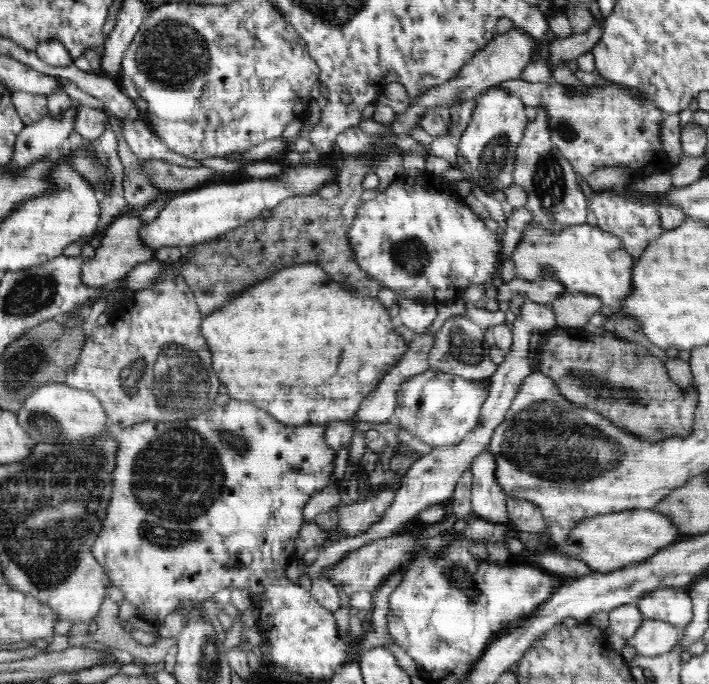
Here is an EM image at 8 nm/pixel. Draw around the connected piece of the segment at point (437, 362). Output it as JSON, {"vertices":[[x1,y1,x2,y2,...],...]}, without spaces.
{"vertices":[[454,315,448,318,435,334,433,347,429,350,431,370,456,374,462,378,470,379,470,381,491,377,496,372,497,365,488,355,491,345,484,339,484,332,485,329,464,315]]}

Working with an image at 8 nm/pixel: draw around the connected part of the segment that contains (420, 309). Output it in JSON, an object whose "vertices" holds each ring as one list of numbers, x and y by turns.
{"vertices":[[402,294,396,302,399,304,397,323,405,324,410,330,417,332,417,334,424,335,428,333,428,326,436,318,436,307,434,305,414,303,413,300,404,298]]}

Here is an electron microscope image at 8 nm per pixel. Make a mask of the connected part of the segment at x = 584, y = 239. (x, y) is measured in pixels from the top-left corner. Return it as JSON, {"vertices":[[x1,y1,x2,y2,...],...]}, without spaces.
{"vertices":[[530,223,524,228,511,259,516,269,515,276,532,282,538,276,538,270,547,270,563,284,566,293,591,294,615,310,632,290,631,268,635,259,624,248,620,238,588,223,567,226,557,233]]}

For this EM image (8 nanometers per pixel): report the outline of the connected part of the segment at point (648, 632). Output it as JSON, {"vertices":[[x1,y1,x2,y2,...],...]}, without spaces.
{"vertices":[[644,619,627,644,634,647,638,655,655,657,669,653,679,641,681,629,669,622]]}

